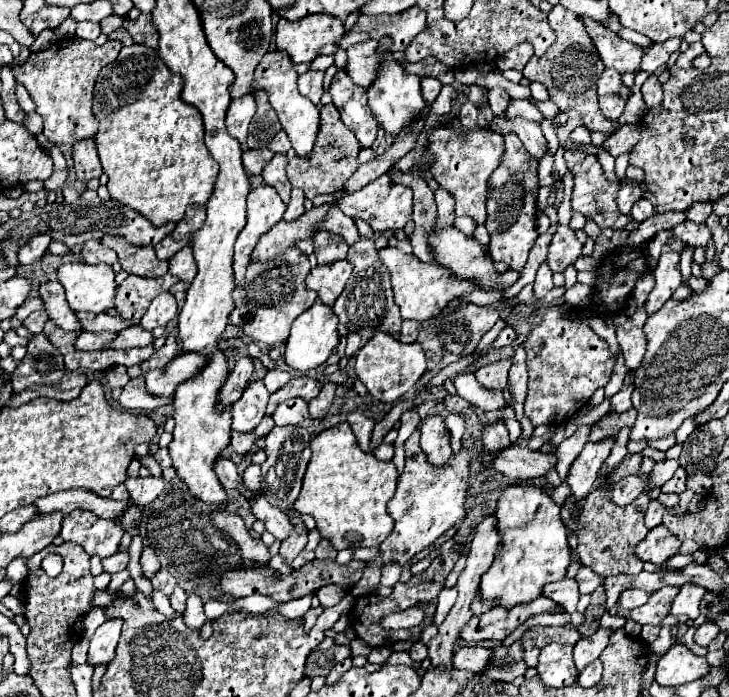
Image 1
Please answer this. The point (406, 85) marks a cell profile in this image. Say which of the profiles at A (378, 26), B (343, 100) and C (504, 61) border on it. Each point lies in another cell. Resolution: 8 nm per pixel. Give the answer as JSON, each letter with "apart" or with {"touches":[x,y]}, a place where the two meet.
{"A":{"touches":[389,44]},"B":{"touches":[370,109]},"C":"apart"}

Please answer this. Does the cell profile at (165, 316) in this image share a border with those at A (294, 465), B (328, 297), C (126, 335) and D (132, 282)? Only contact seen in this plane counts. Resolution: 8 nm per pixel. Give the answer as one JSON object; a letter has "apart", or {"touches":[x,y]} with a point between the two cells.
{"A":"apart","B":"apart","C":{"touches":[143,328]},"D":{"touches":[149,305]}}

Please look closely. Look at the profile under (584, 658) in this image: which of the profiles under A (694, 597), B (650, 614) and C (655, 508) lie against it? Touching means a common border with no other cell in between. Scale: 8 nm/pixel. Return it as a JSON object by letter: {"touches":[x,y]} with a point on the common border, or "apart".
{"A":"apart","B":"apart","C":"apart"}

